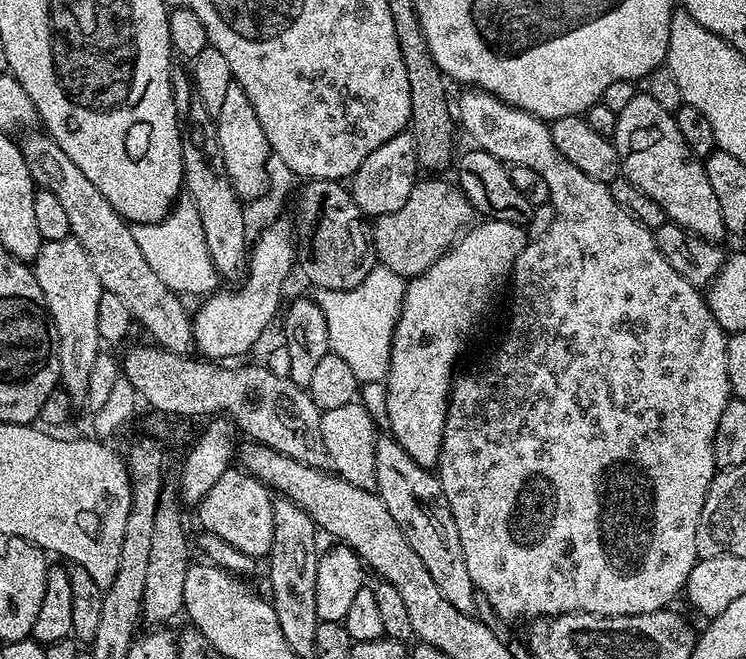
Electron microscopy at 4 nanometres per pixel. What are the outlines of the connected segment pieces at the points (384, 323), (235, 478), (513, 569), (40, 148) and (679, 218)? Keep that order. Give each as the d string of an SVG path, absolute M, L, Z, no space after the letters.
M377 264L358 284L350 291L317 289L314 294L316 305L326 317L327 340L329 351L349 363L354 376L361 384L382 382L388 375L390 350L392 349L393 331L396 329L397 319L400 316L401 303L404 301L404 292L407 288L405 279L392 270Z
M236 466L228 468L198 506L201 529L218 534L218 538L230 542L234 550L242 550L242 554L250 554L253 558L267 557L270 542L274 542L273 499L268 485L263 484L257 476L251 476Z
M464 90L461 92L464 93L461 94L460 101L455 101L454 108L458 113L459 127L460 124L464 127L465 134L473 140L471 143L475 147L481 148L486 154L494 154L494 158L503 160L509 166L514 164L530 166L530 170L536 171L537 174L542 174L542 179L546 181L546 186L548 187L548 199L556 215L554 222L550 226L550 231L547 234L542 234L542 238L529 240L528 245L522 250L522 254L518 254L518 258L514 262L510 277L510 288L512 284L512 317L508 320L508 329L505 330L504 337L500 340L500 345L477 368L472 368L469 372L464 373L461 371L453 379L452 391L448 394L448 413L444 423L444 437L442 438L438 475L442 490L446 494L446 502L450 502L450 514L454 514L454 526L458 526L458 538L462 538L462 554L466 554L466 570L470 570L470 578L474 582L477 593L483 599L485 596L488 599L489 606L504 620L525 619L524 621L527 621L529 618L551 618L561 616L567 612L589 612L595 616L633 616L634 614L650 614L651 612L667 609L671 605L668 603L679 592L681 595L685 591L690 578L690 570L697 562L696 535L698 534L698 522L702 514L702 506L706 502L706 494L710 490L712 480L716 477L718 471L714 462L712 443L714 442L714 430L718 430L718 418L722 418L722 410L726 410L730 399L728 371L726 370L728 336L722 330L722 326L718 326L714 314L710 314L710 306L705 293L696 285L686 282L686 278L682 278L682 274L678 274L678 270L674 270L674 266L670 266L670 262L666 262L666 258L662 258L662 254L656 248L656 237L653 229L641 224L639 220L635 220L626 210L622 210L622 206L618 206L618 202L614 202L614 198L606 184L598 182L594 178L589 178L586 174L582 174L582 170L578 170L578 166L573 166L558 151L558 146L554 146L551 127L545 121L538 119L538 117L526 110L515 108L506 102L502 102L491 92L479 90Z
M28 130L19 137L18 143L26 158L26 166L30 166L32 181L40 188L50 190L50 194L58 197L58 202L66 209L70 217L72 237L82 242L82 250L90 258L94 266L94 274L98 274L98 282L105 292L114 294L126 306L129 317L137 320L159 347L167 352L177 352L187 356L193 351L192 316L184 309L184 304L177 293L170 291L166 282L150 270L150 262L138 250L138 242L134 242L134 234L127 220L117 214L114 206L102 198L98 186L70 162L66 150L54 142L54 138L43 130Z
M638 94L634 98L630 98L626 110L616 113L614 143L616 153L620 156L622 175L634 187L642 190L642 194L654 198L654 202L658 202L658 206L662 206L665 217L671 223L682 226L703 240L720 242L723 241L722 238L725 239L722 210L718 210L718 197L715 196L714 189L710 187L710 178L706 178L704 161L690 150L690 146L686 146L686 142L682 142L682 134L678 134L678 126L673 113L662 110L662 106L658 106L658 102L654 102L654 98L649 96Z

